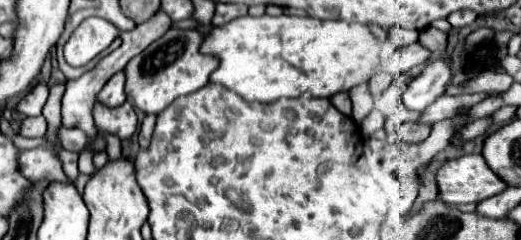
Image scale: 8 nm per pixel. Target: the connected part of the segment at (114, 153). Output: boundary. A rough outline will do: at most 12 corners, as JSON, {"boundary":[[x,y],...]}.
{"boundary":[[111,134],[107,138],[107,156],[109,160],[121,160],[119,138]]}

